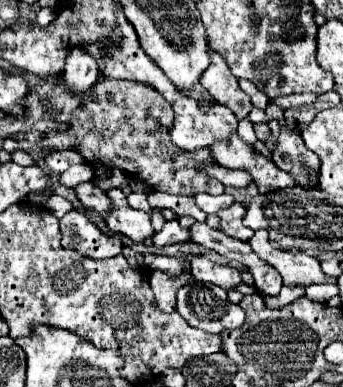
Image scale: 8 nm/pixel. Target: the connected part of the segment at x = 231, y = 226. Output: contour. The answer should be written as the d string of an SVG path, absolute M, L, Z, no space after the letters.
M240 202L232 204L230 208L218 210L220 232L224 232L226 236L232 236L232 238L238 238L242 242L248 242L254 236L254 230L246 228L242 224L242 216L244 216L244 206Z

